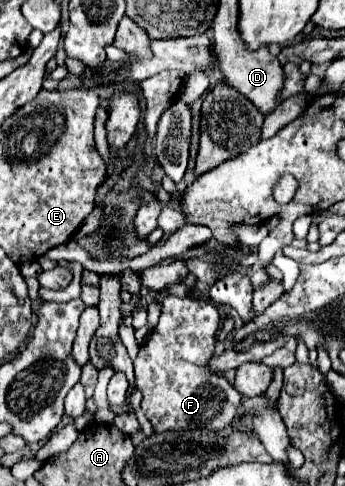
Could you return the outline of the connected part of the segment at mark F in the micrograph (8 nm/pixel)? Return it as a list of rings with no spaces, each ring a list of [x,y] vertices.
[[[164,296],[162,298],[162,314],[158,326],[152,330],[152,336],[146,344],[140,346],[138,358],[134,360],[134,378],[136,388],[142,390],[142,410],[146,418],[152,422],[154,432],[158,430],[184,430],[186,426],[202,426],[204,430],[220,430],[236,418],[236,408],[242,396],[234,390],[234,386],[218,374],[206,372],[206,362],[214,354],[216,330],[220,328],[218,310],[204,300]]]

